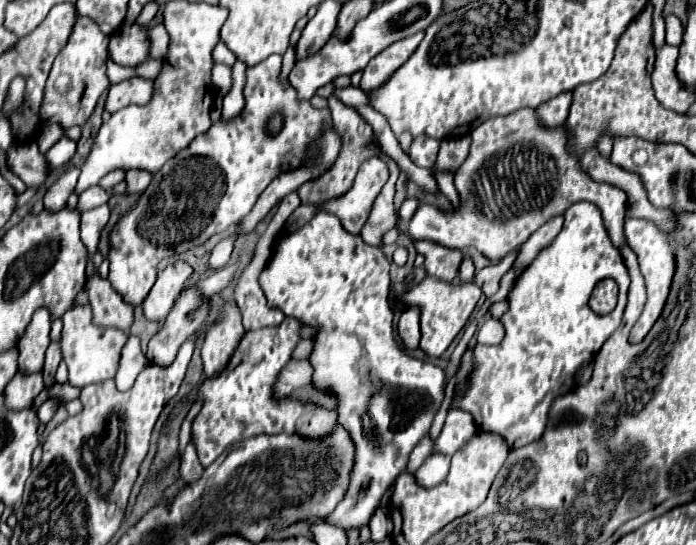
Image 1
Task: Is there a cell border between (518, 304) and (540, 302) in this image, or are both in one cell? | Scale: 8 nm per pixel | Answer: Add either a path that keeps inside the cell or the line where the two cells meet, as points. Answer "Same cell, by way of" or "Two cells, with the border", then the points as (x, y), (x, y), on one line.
Same cell, by way of (529, 299)

